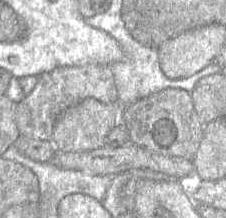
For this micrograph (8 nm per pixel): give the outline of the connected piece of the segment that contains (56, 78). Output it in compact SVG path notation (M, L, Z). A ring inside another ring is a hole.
M90 63L83 66L57 67L38 77L34 89L17 104L16 125L20 136L51 140L56 121L69 107L86 98L116 104L118 92L110 65Z

